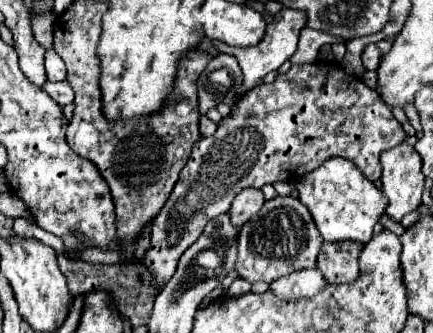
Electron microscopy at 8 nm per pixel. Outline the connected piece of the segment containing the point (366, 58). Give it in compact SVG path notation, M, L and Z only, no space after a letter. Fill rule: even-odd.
M380 40L376 44L368 44L364 48L364 54L362 54L362 62L368 70L378 70L378 64L382 60L382 56L392 48L392 42L390 40Z

